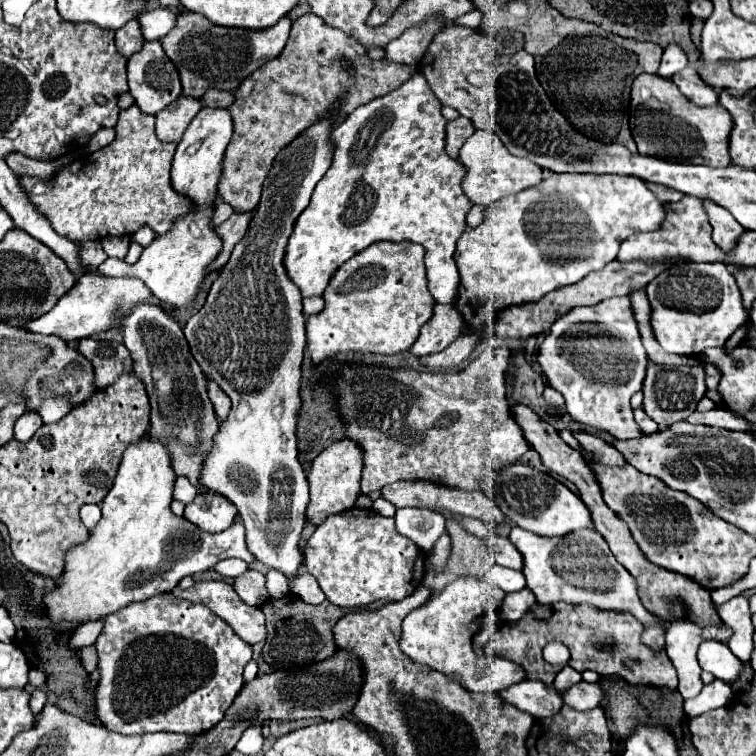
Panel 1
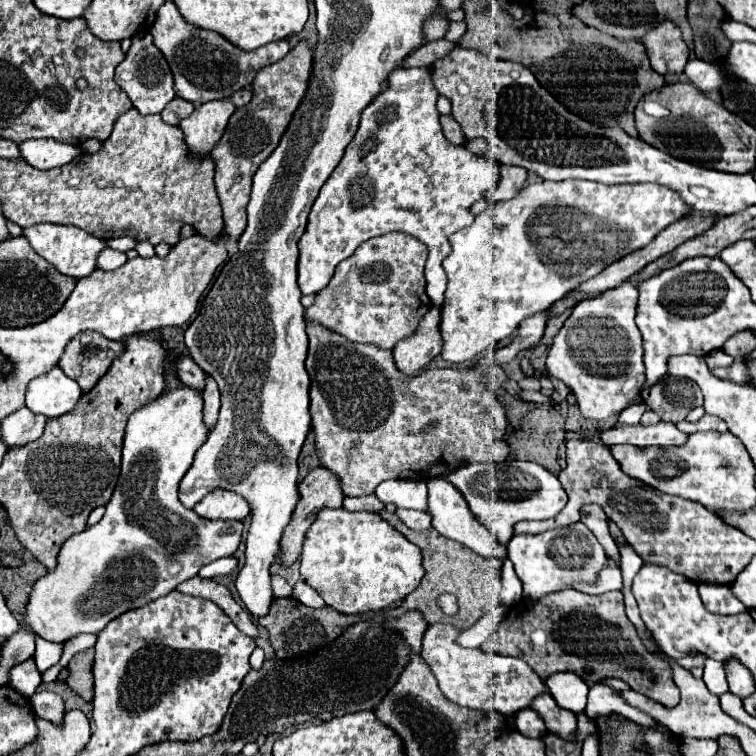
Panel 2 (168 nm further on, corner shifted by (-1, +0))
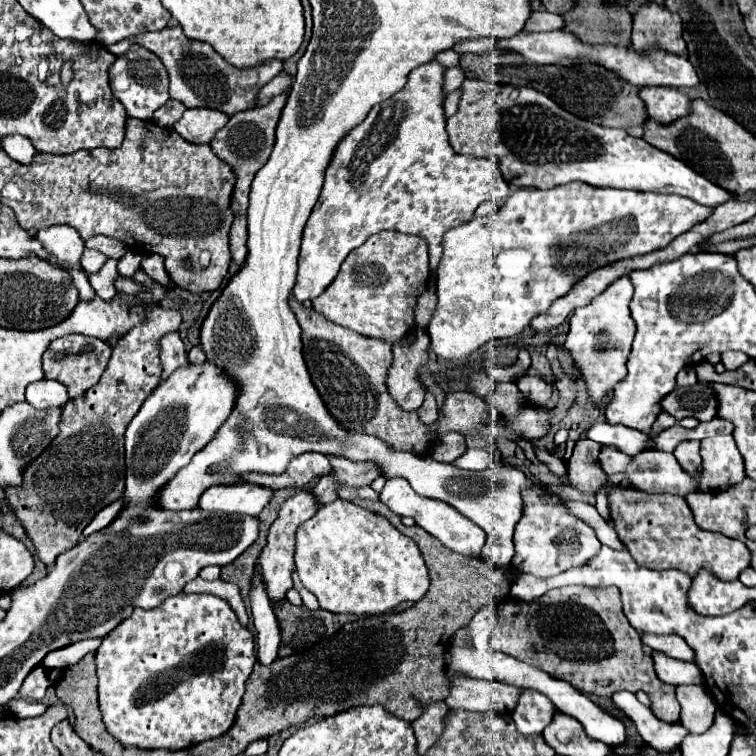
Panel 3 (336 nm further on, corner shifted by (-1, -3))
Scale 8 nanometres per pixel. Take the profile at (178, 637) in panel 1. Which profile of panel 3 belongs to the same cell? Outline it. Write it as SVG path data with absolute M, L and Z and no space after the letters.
M216 595L168 597L152 611L134 609L110 635L104 637L96 651L100 711L106 729L122 745L140 749L188 749L206 739L226 733L242 703L244 683L256 663L254 637L240 625L234 609Z

